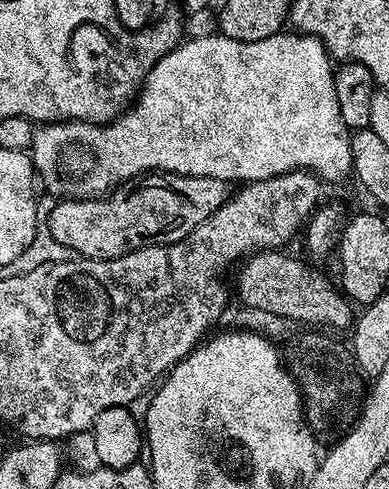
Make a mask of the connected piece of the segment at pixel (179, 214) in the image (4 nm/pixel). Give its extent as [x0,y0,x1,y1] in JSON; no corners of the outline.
[48,172,231,258]

